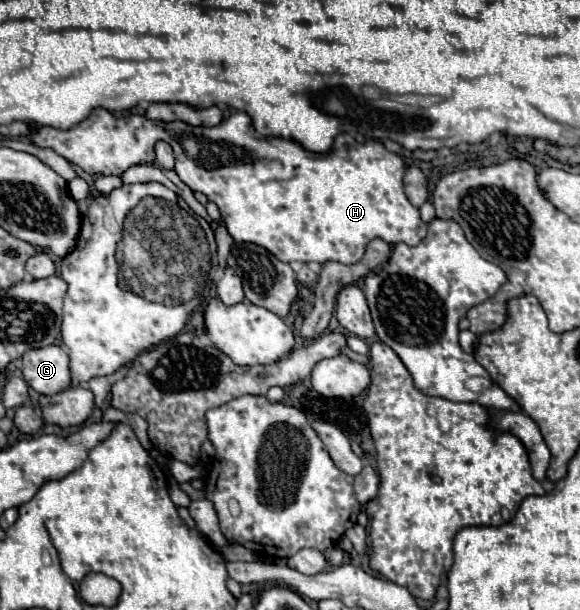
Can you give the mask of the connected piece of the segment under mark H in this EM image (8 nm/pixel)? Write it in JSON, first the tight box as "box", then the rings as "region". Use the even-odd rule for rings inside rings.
{"box":[30,108,426,264],"region":[[[96,108],[86,120],[82,120],[78,126],[70,128],[70,130],[56,130],[56,128],[38,128],[32,132],[30,140],[40,146],[40,148],[52,148],[56,154],[64,156],[68,162],[80,166],[84,172],[88,174],[104,174],[104,176],[122,176],[128,168],[132,166],[138,166],[138,164],[146,164],[146,144],[148,144],[148,138],[150,140],[166,140],[172,148],[174,148],[174,156],[176,156],[176,174],[180,176],[180,180],[184,184],[188,184],[192,190],[196,192],[202,192],[208,196],[210,202],[214,202],[220,210],[220,216],[222,220],[226,222],[226,228],[228,228],[228,234],[236,240],[236,242],[252,242],[252,244],[258,244],[262,248],[266,248],[268,252],[272,252],[278,260],[282,262],[330,262],[330,260],[336,260],[336,262],[342,262],[342,264],[356,264],[362,260],[364,252],[366,252],[366,246],[370,240],[374,238],[382,238],[384,242],[388,244],[398,244],[398,242],[404,242],[408,246],[416,246],[418,242],[422,242],[422,238],[426,236],[426,224],[422,222],[420,218],[420,212],[416,206],[412,206],[404,194],[404,186],[402,186],[402,176],[406,172],[406,166],[402,162],[402,158],[398,154],[392,154],[384,148],[382,142],[378,140],[368,140],[366,144],[360,144],[356,142],[350,134],[342,132],[336,136],[334,140],[334,146],[330,152],[326,154],[316,154],[316,152],[310,152],[306,148],[302,148],[302,144],[294,142],[294,140],[284,140],[284,138],[266,138],[266,136],[260,136],[254,128],[252,128],[252,120],[248,114],[244,112],[236,112],[232,114],[228,120],[224,120],[222,124],[218,126],[212,126],[212,128],[204,128],[204,126],[190,126],[190,124],[184,124],[184,122],[154,122],[154,120],[148,120],[140,114],[128,114],[128,116],[114,116],[112,112],[108,110],[102,110],[102,108]]]}

